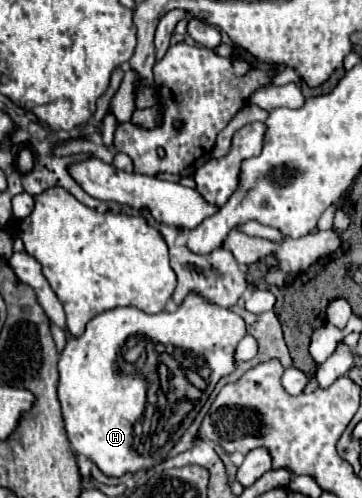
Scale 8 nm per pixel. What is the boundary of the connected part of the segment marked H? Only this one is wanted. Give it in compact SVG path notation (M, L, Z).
M190 294L172 314L160 312L146 316L132 306L114 308L92 318L80 338L68 336L68 344L58 360L58 400L66 436L76 454L86 456L110 478L122 478L124 474L136 474L138 470L158 466L182 438L186 420L190 418L190 412L196 410L190 402L186 418L154 418L154 422L142 418L146 408L146 380L138 374L120 374L120 352L124 352L126 340L134 334L202 356L208 362L210 372L214 372L216 386L220 378L236 370L234 352L238 342L246 336L246 324L232 310L212 306L198 294Z

